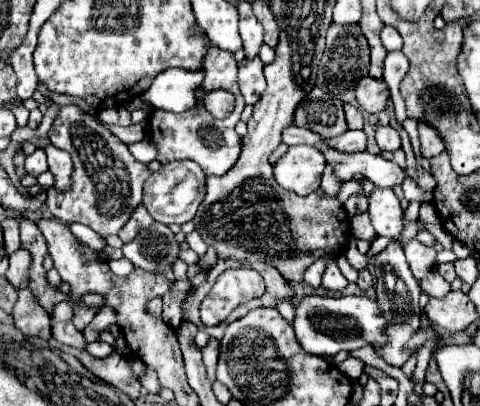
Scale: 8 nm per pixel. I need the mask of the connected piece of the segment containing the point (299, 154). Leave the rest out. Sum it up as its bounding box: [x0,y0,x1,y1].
[274,146,326,196]

